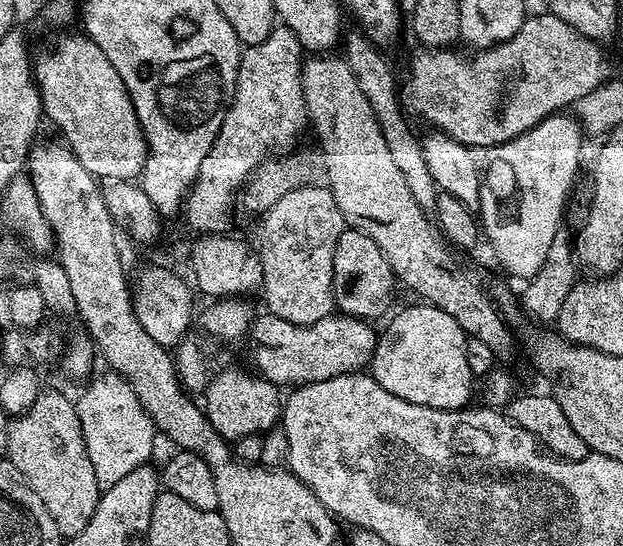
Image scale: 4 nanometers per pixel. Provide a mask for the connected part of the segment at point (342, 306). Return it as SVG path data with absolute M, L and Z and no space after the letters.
M346 229L335 247L333 302L336 310L340 314L366 321L374 321L380 315L388 316L389 306L393 303L393 287L395 288L395 276L379 245L375 245L375 241L371 241L371 237L361 231Z

